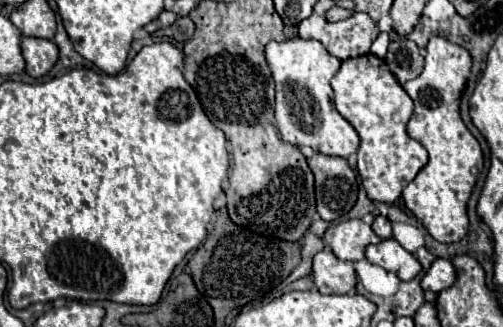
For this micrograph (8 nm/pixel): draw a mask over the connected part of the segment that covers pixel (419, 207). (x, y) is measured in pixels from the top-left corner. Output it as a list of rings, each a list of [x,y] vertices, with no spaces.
[[[436,36],[430,38],[426,46],[422,74],[404,84],[404,90],[414,102],[414,114],[406,126],[406,132],[428,150],[430,158],[416,178],[404,188],[402,198],[406,208],[438,242],[460,242],[466,236],[466,202],[484,164],[478,140],[460,118],[460,94],[468,80],[470,66],[472,60],[466,48]]]

